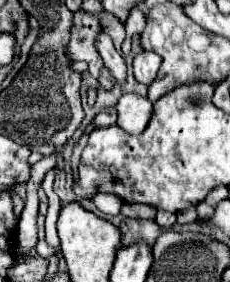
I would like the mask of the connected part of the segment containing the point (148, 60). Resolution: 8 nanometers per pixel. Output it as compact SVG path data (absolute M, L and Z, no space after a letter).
M142 50L140 54L136 54L134 64L132 64L136 80L142 82L142 84L146 84L146 86L152 84L154 78L156 78L156 72L160 68L160 64L162 64L162 58L158 54L148 52L148 50Z

